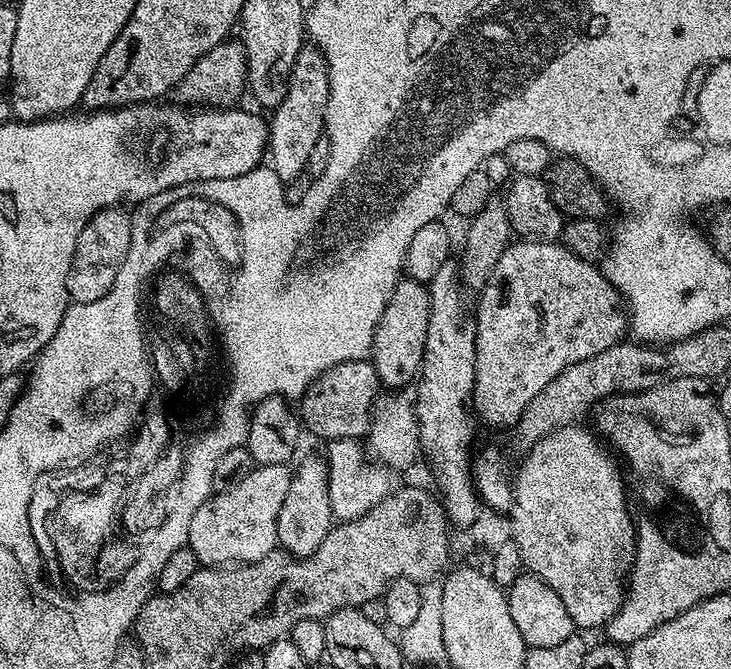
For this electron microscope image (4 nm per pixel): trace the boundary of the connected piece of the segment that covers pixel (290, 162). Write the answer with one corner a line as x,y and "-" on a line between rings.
305,46
300,49
298,58
290,70
286,94
282,102
271,113
268,126
267,159
272,173
282,182
296,180
308,171
310,153
314,142
325,135
324,111
328,105
328,63
320,49

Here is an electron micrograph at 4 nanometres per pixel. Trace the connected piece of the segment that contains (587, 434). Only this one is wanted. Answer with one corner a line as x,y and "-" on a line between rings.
579,423
566,424
549,436
543,436
519,461
520,473
514,476
510,509
510,538
518,550
522,550
525,569
531,575
542,578
542,582
546,582
546,586
562,598
577,629
603,629
610,618
618,614
624,601
628,577
636,561
636,521
617,457
605,447
591,427
580,427

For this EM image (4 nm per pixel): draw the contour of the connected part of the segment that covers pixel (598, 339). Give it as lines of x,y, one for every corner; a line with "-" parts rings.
520,238
509,243
477,300
480,301
474,304
476,361
472,407
475,415
492,428
515,428
534,394
542,394
571,364
594,358
594,354
602,354
602,350
621,343
630,328
630,317
621,294
604,277
603,271
593,261
583,260
571,252
563,243
551,240

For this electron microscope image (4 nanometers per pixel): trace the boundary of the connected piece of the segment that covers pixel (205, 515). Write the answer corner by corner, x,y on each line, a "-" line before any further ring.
262,464
253,467
250,474
246,474
246,478
242,478
242,482
238,482
238,486
232,486
230,490
225,492
217,492
206,502
202,502
202,506
198,506
198,510
194,513
194,519
190,522
190,534
188,535
187,547
191,548
195,554
197,561
204,566
239,566
242,564
253,564
256,560
266,558
266,554
277,551
276,531
278,530
278,510
282,510
282,502
286,498
286,490
290,490
290,482
292,481
294,472
288,464

